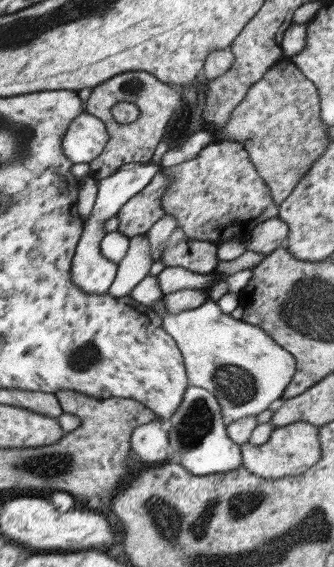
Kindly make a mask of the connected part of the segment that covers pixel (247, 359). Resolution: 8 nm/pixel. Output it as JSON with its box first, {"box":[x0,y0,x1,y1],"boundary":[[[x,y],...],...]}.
{"box":[129,275,296,424],"boundary":[[[146,275],[129,296],[152,310],[156,310],[154,304],[161,301],[158,314],[163,313],[163,329],[181,350],[189,384],[206,389],[216,397],[224,424],[248,415],[258,416],[271,402],[283,399],[283,392],[296,373],[296,361],[294,355],[276,343],[264,329],[248,321],[232,318],[210,300],[198,308],[170,314],[156,276],[152,275]]]}

